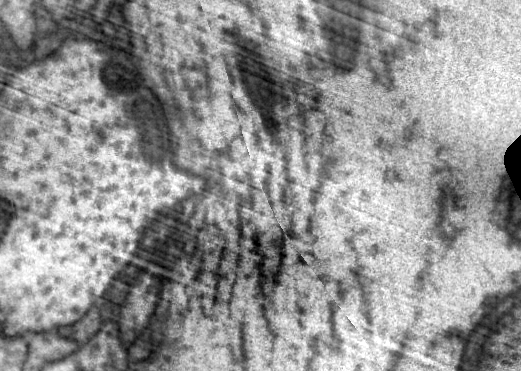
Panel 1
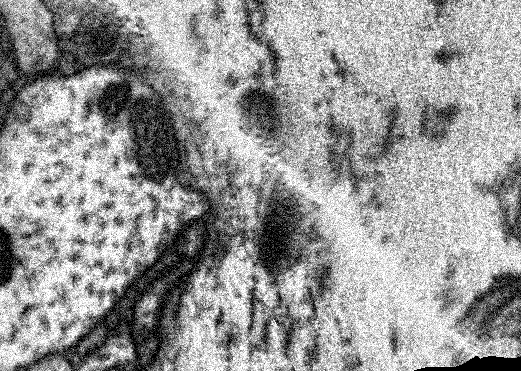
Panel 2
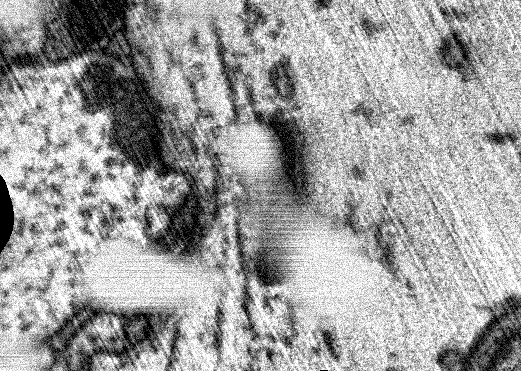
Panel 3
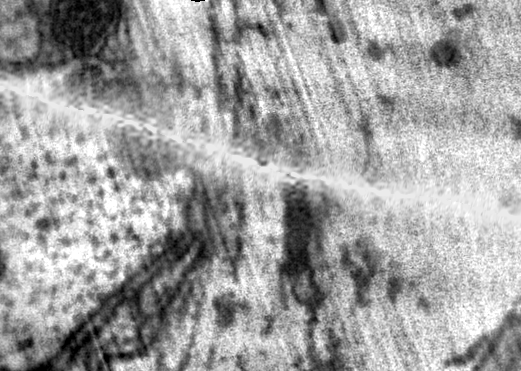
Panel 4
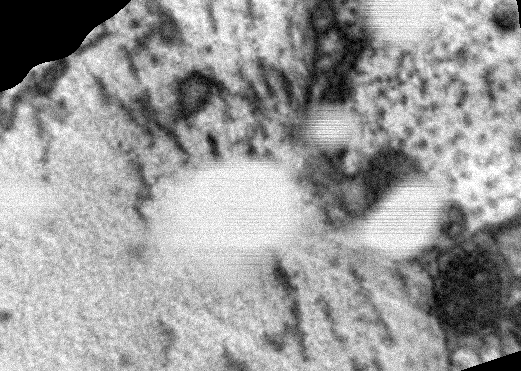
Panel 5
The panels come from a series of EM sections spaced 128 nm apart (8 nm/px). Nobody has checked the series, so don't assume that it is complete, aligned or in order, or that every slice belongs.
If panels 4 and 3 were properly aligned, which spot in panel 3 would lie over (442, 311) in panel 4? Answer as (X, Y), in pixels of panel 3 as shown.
(432, 308)

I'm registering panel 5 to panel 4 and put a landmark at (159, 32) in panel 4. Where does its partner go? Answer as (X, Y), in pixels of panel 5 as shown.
(395, 299)

